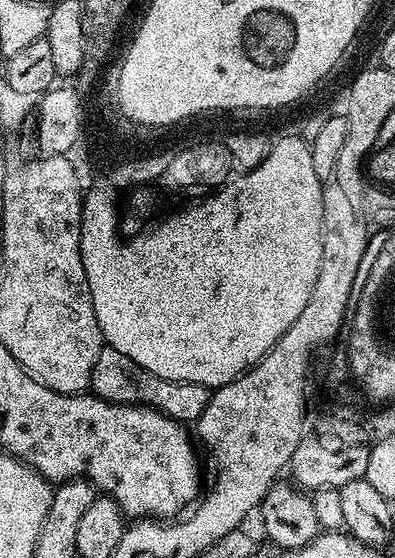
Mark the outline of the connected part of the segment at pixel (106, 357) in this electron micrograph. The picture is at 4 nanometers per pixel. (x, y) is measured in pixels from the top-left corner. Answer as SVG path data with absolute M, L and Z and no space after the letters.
M103 346L100 354L96 354L89 391L109 404L137 404L144 408L154 408L166 416L171 416L173 420L183 422L197 421L204 406L208 406L211 393L211 389L196 382L176 382L160 378L144 370L144 366L136 366L136 362L128 358L128 354L120 354L120 350L109 346Z

